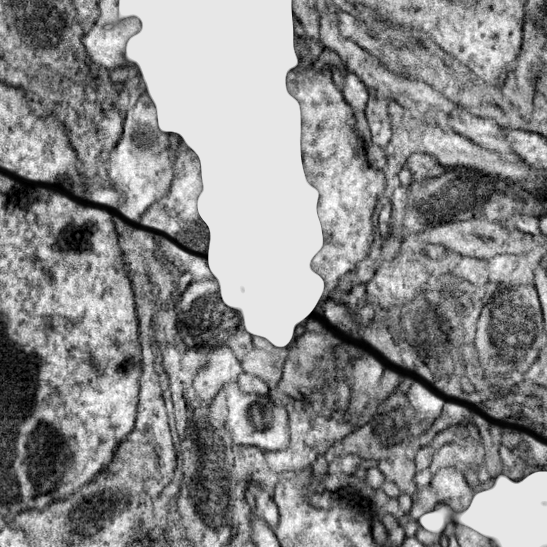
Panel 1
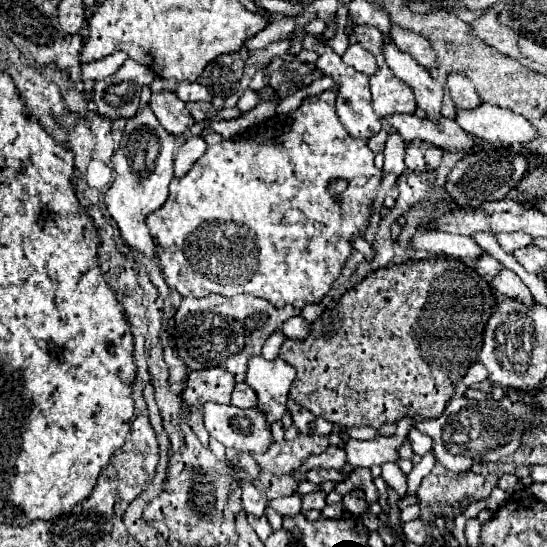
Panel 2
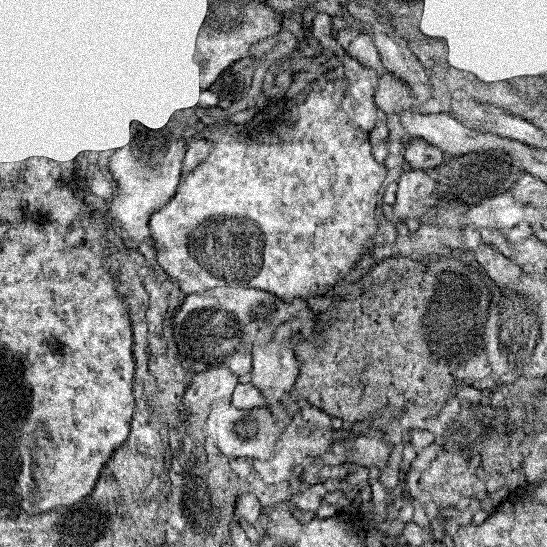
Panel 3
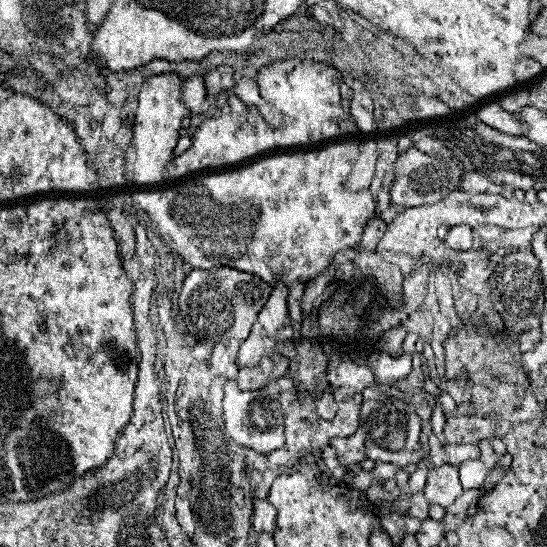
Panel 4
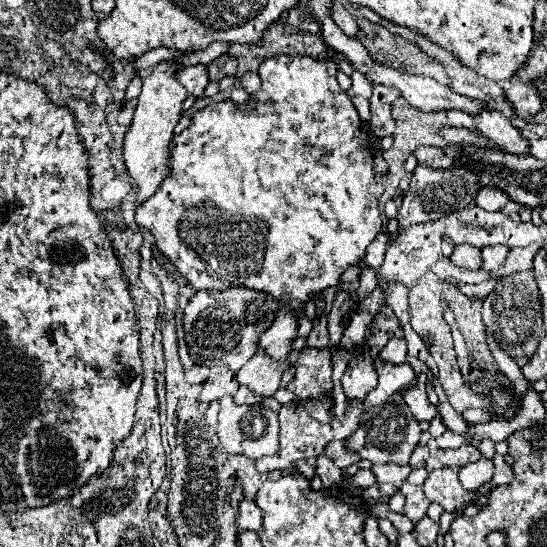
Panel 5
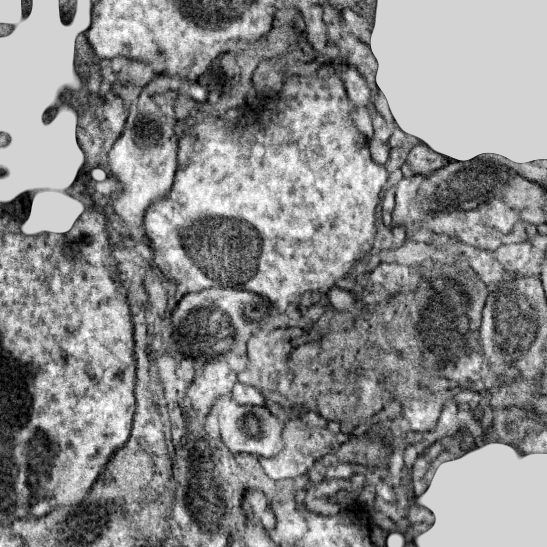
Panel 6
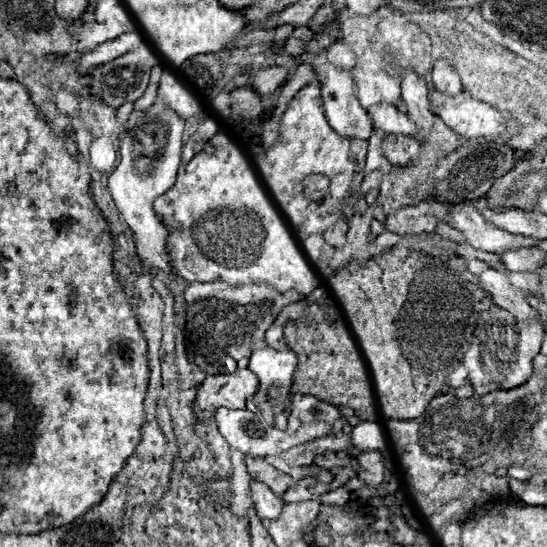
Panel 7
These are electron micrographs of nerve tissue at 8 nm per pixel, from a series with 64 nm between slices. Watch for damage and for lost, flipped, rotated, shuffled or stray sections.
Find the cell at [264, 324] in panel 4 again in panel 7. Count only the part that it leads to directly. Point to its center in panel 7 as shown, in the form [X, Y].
[275, 368]

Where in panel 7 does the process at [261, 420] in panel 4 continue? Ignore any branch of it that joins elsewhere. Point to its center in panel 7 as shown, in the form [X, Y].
[250, 435]

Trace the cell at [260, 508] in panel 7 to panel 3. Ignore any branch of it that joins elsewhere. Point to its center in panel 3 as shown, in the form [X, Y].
[248, 505]

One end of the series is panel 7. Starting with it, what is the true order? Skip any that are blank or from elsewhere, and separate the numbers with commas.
7, 2, 3, 6, 1, 5, 4

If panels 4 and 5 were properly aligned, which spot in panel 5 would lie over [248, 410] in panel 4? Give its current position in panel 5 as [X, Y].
[244, 420]

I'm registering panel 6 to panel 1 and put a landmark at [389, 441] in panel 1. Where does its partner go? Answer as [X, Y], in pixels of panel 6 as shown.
[386, 448]

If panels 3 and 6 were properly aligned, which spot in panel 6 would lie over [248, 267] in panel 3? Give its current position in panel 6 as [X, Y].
[243, 271]

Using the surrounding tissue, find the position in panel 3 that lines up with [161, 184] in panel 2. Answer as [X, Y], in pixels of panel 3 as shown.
[166, 186]

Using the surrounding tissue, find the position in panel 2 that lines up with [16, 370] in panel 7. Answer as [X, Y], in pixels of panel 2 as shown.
[4, 363]

